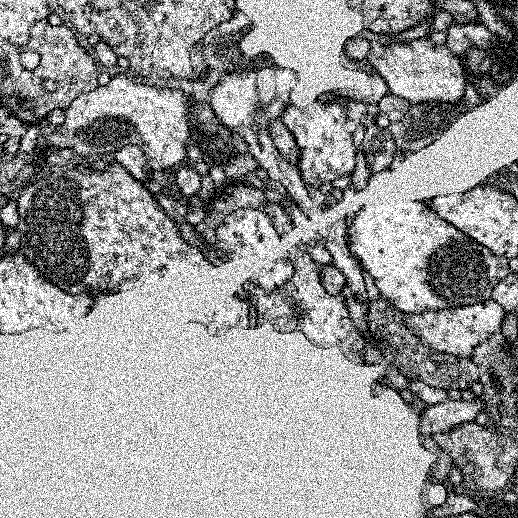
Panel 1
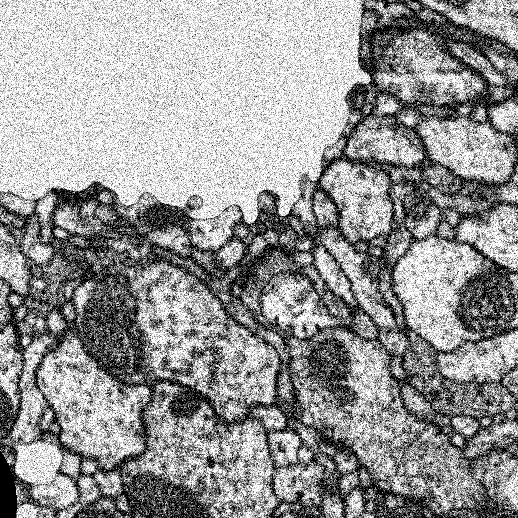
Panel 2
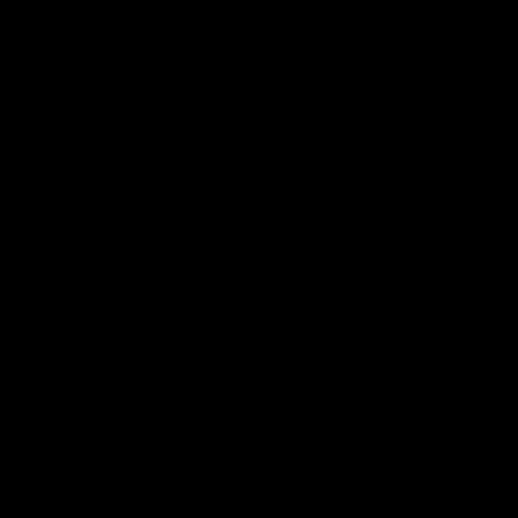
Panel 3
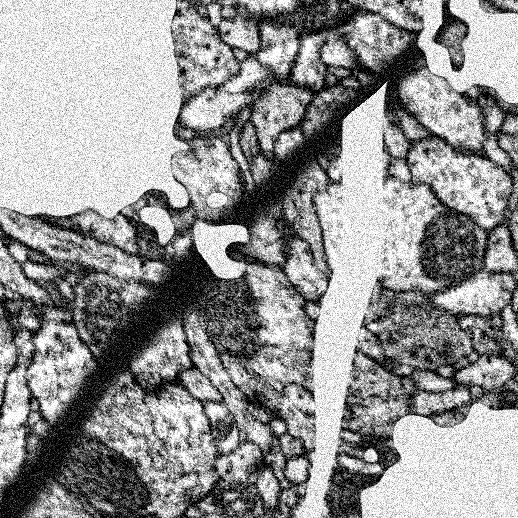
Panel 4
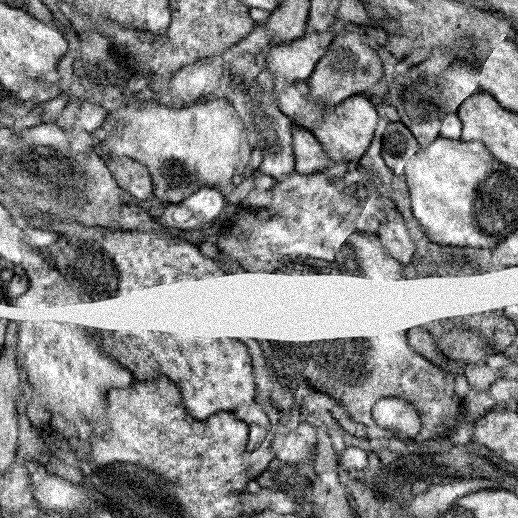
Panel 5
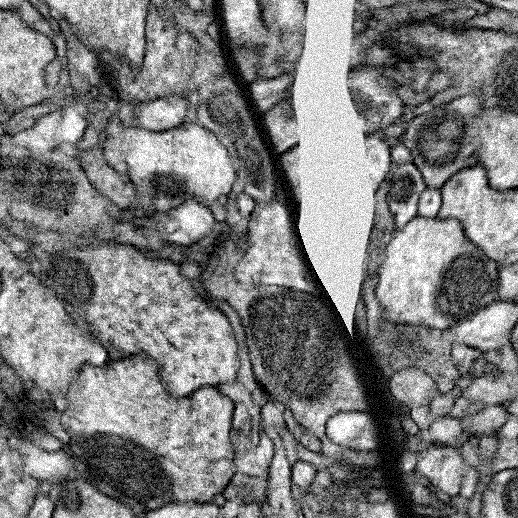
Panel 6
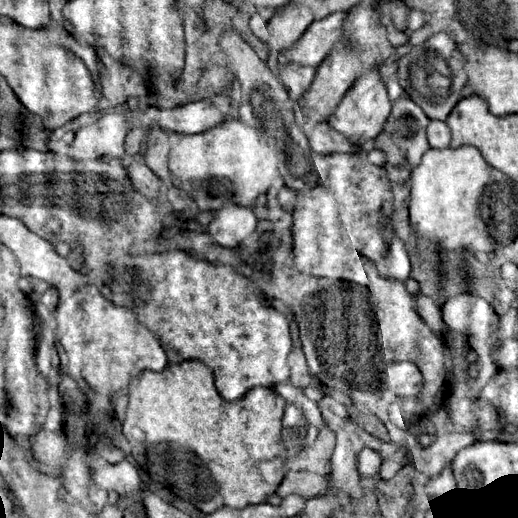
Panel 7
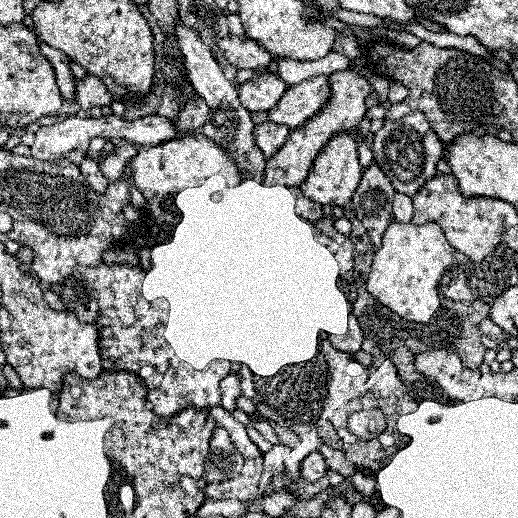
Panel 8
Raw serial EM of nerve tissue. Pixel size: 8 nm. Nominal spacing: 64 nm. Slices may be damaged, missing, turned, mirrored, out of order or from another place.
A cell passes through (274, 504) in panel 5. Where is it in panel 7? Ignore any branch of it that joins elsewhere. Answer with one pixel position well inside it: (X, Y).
(320, 508)

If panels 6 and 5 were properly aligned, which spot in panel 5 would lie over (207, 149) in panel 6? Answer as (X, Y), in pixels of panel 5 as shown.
(224, 124)

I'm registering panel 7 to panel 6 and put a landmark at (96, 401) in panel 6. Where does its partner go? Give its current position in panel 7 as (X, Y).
(156, 408)

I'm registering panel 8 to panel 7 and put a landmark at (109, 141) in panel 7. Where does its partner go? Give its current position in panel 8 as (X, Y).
(68, 145)

